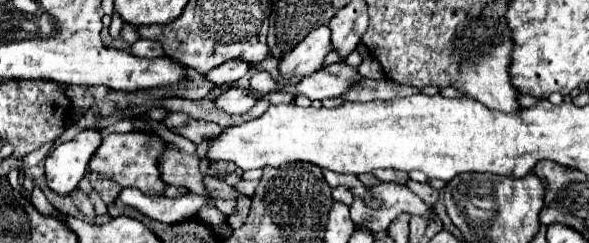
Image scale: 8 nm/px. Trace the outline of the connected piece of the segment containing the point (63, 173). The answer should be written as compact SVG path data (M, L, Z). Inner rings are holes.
M80 131L72 141L56 145L46 157L46 185L60 197L68 197L88 171L92 153L102 143L100 131Z

